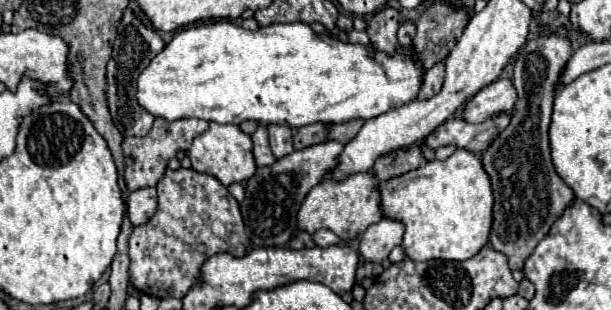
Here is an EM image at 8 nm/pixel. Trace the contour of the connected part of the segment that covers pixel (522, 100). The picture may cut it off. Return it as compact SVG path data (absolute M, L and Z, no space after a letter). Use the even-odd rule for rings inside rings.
M551 35L545 41L529 41L515 59L513 85L517 103L511 123L491 141L483 151L483 169L493 187L493 225L489 233L489 247L507 257L509 267L523 269L527 257L537 243L549 233L551 225L573 205L573 191L563 183L551 163L549 151L549 123L551 105L561 83L561 73L571 59L573 49L567 37Z

